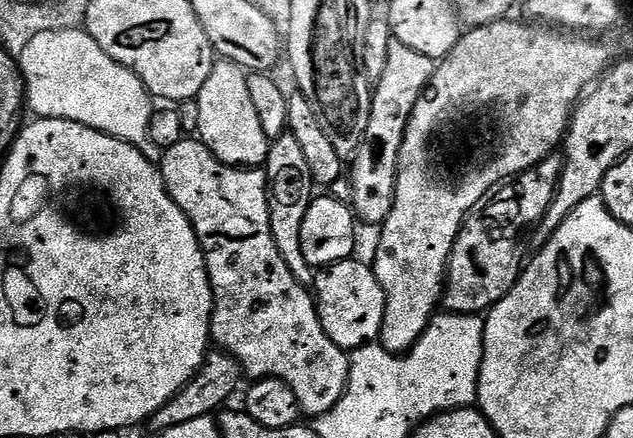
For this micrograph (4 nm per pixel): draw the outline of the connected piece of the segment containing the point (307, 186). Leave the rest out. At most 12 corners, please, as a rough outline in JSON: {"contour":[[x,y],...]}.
{"contour":[[288,131],[264,172],[272,239],[299,285],[316,273],[300,227],[316,196],[308,159]]}

